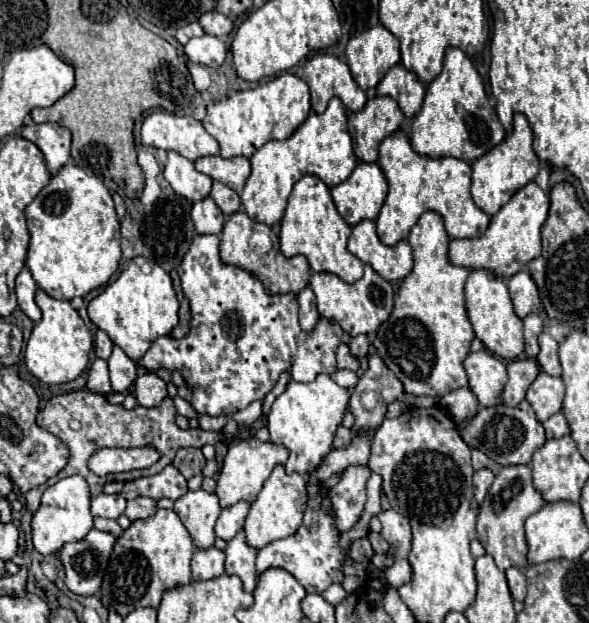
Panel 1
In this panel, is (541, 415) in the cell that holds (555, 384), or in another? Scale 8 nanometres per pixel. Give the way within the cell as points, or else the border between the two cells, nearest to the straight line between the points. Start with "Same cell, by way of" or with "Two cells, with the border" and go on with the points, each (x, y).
Same cell, by way of (554, 400)

